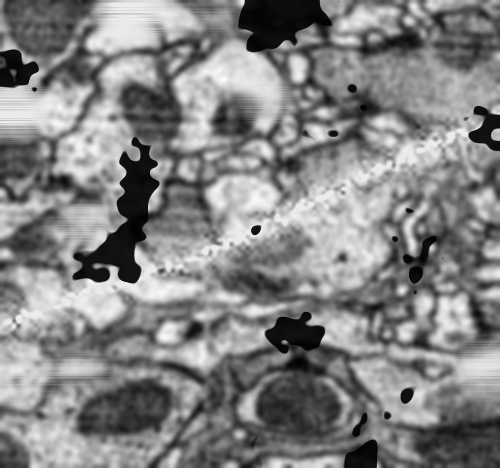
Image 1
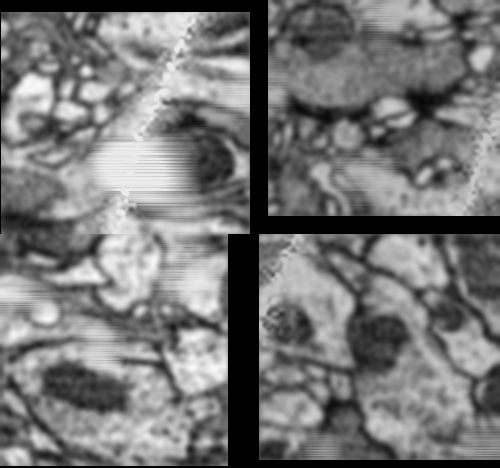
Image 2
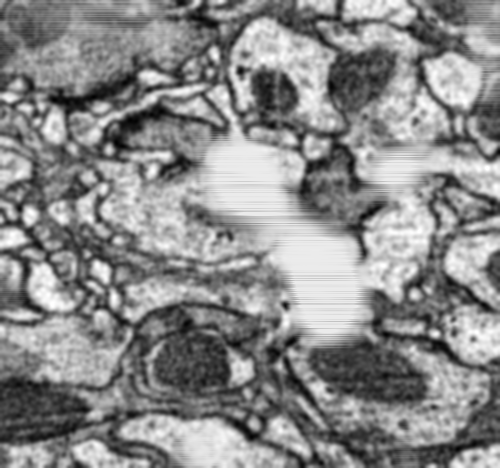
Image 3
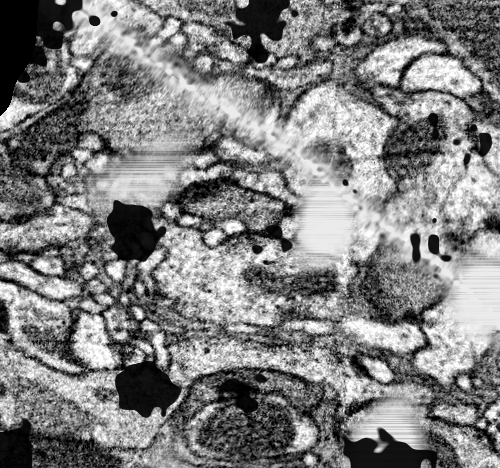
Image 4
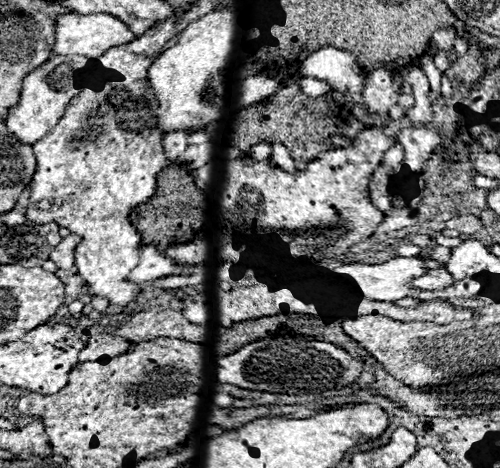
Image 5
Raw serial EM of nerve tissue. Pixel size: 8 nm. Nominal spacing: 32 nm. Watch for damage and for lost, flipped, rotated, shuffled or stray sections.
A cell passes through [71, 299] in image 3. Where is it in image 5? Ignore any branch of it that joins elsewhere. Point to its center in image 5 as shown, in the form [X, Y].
[470, 261]

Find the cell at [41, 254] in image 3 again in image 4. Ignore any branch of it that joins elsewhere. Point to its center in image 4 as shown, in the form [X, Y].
[89, 305]

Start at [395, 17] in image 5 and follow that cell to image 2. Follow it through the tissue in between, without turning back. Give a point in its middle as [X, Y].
[336, 73]

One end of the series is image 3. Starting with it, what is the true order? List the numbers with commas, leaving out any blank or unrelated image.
3, 4, 1, 2, 5

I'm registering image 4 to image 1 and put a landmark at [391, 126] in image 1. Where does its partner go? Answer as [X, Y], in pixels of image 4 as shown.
[189, 164]

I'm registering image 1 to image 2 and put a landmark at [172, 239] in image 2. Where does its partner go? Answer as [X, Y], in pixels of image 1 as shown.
[70, 246]

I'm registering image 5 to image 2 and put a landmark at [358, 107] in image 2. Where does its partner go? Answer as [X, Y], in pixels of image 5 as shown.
[360, 59]

